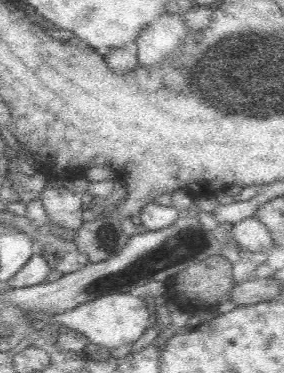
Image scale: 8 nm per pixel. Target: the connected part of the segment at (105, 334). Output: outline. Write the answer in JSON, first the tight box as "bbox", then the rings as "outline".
{"bbox":[49,293,149,353],"outline":[[[109,293],[109,295],[101,295],[95,301],[83,303],[71,311],[53,315],[49,319],[49,327],[59,329],[61,325],[67,331],[77,331],[83,333],[87,337],[87,341],[91,345],[97,345],[103,353],[111,353],[115,349],[123,349],[123,347],[133,347],[143,333],[149,329],[149,299],[139,295],[139,293]]]}

